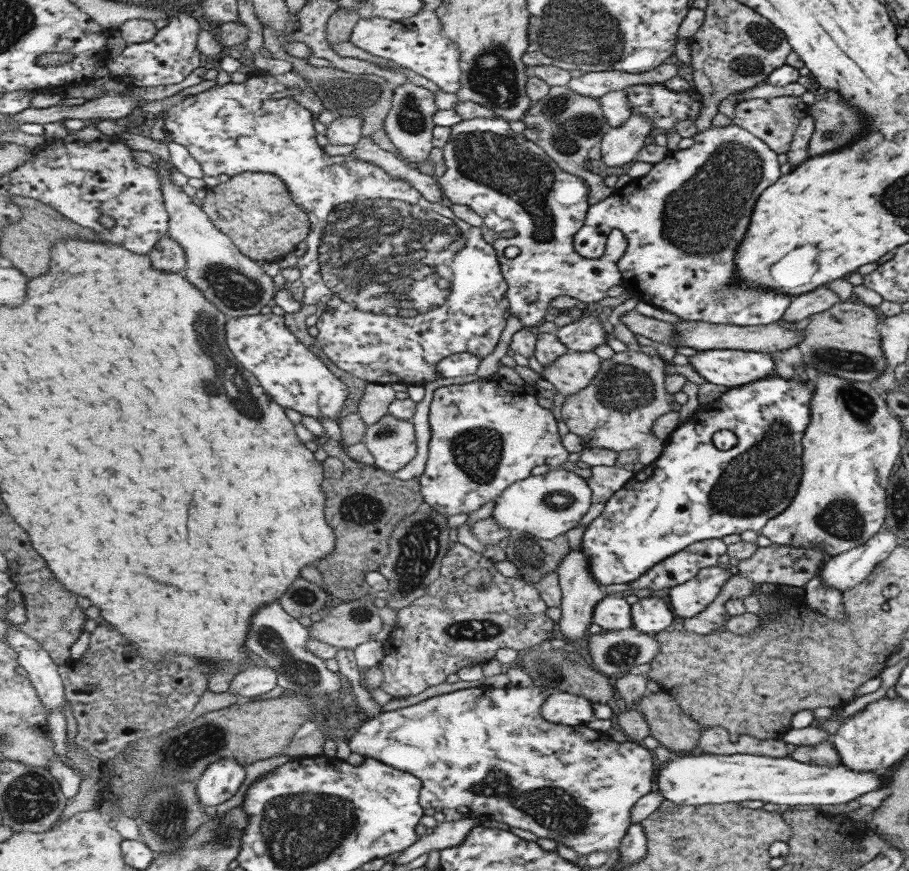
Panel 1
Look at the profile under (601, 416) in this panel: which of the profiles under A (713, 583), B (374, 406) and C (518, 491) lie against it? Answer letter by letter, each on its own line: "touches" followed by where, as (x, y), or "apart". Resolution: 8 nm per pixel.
A: apart
B: apart
C: apart

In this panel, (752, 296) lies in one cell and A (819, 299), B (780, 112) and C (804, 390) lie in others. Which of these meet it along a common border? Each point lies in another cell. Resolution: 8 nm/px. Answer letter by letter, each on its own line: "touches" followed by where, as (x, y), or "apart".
A: touches (786, 307)
B: touches (755, 136)
C: apart

